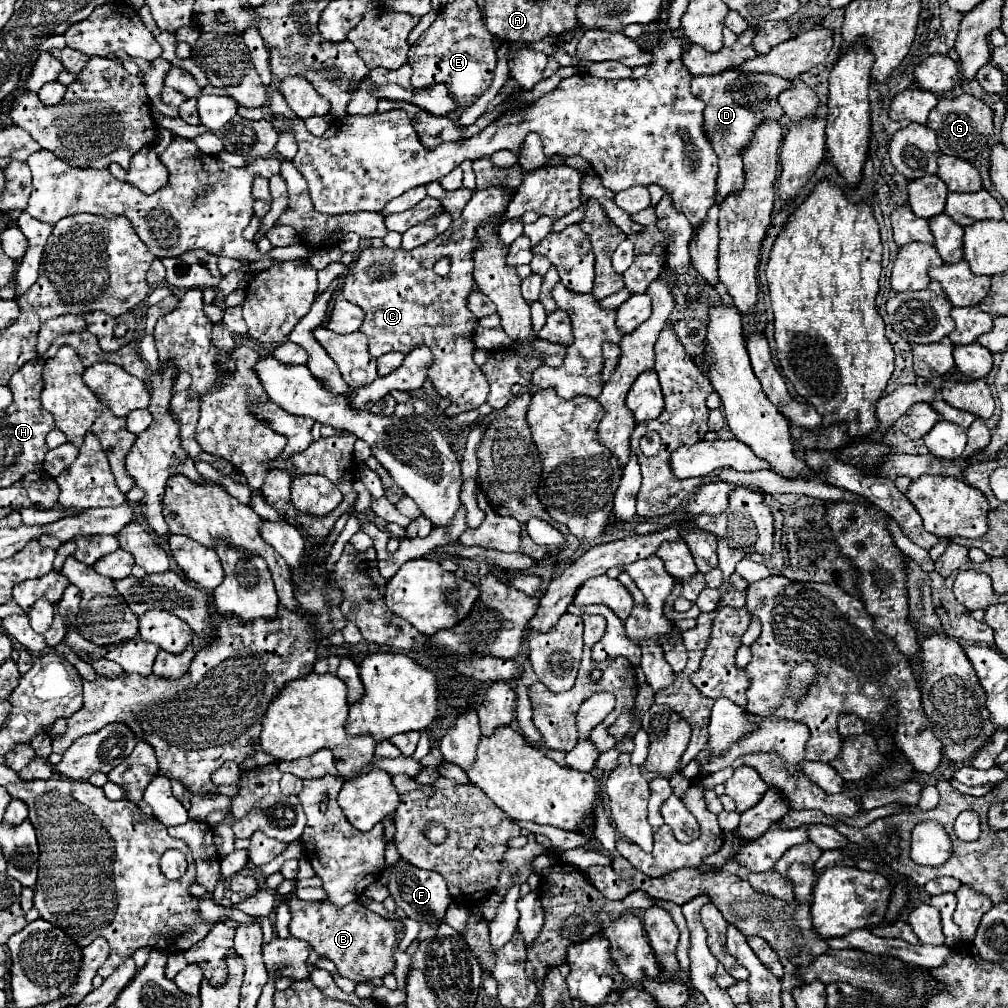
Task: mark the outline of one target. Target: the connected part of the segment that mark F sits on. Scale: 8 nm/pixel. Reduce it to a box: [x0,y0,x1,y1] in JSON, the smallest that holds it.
[383,860,451,938]

